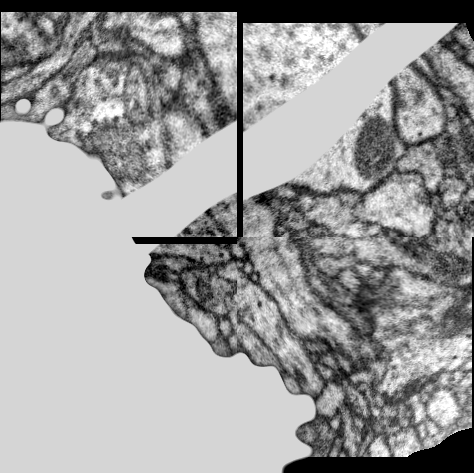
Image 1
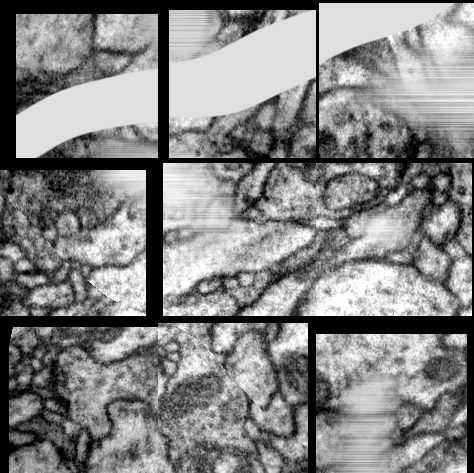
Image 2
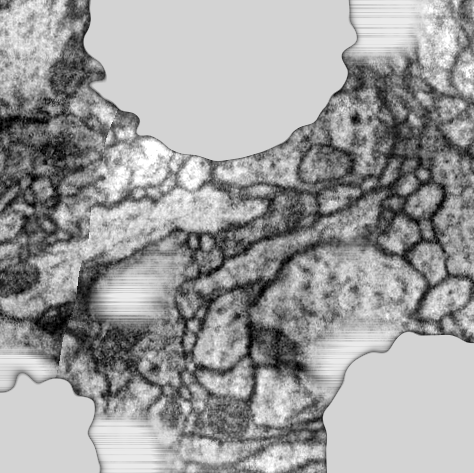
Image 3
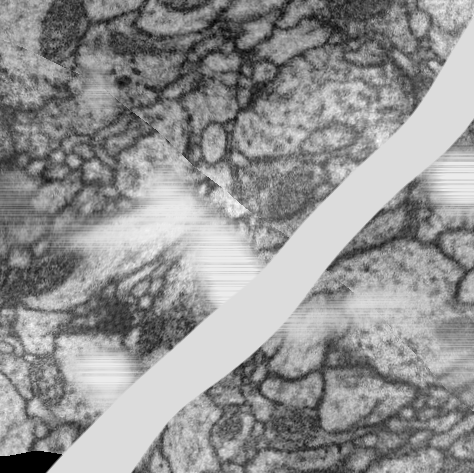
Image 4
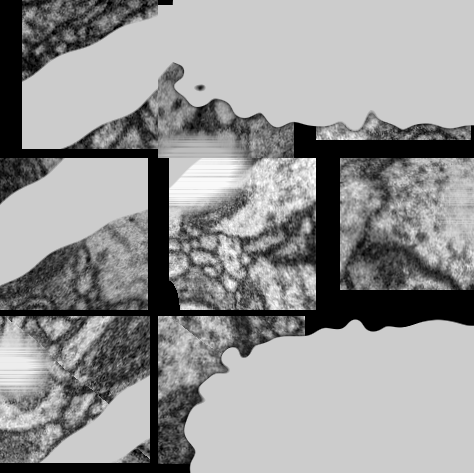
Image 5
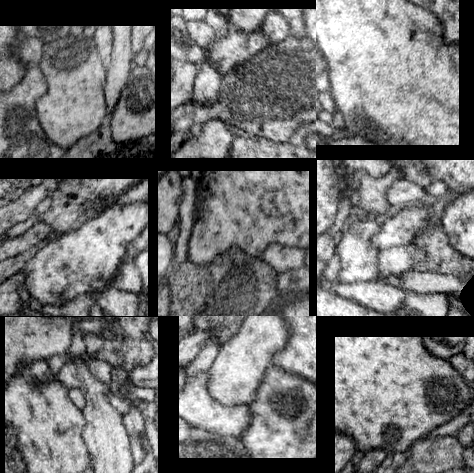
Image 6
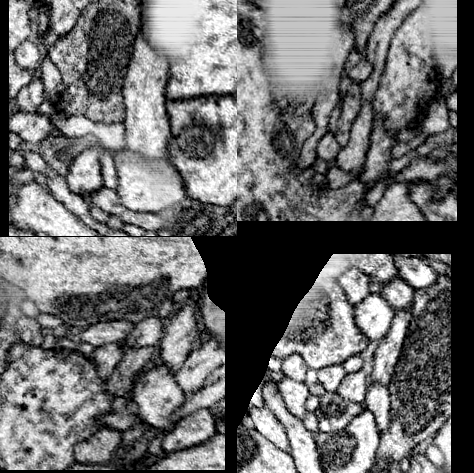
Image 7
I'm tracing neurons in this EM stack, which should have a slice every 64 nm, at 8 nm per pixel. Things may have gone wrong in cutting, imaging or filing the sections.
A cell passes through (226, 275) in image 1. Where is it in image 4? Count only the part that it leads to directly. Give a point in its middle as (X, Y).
(215, 143)

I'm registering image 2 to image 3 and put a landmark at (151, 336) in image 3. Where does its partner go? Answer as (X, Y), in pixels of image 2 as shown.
(213, 395)

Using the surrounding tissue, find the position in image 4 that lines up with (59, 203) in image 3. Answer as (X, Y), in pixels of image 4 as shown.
(109, 165)

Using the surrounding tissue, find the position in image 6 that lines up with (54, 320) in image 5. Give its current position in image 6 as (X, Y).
(198, 24)

